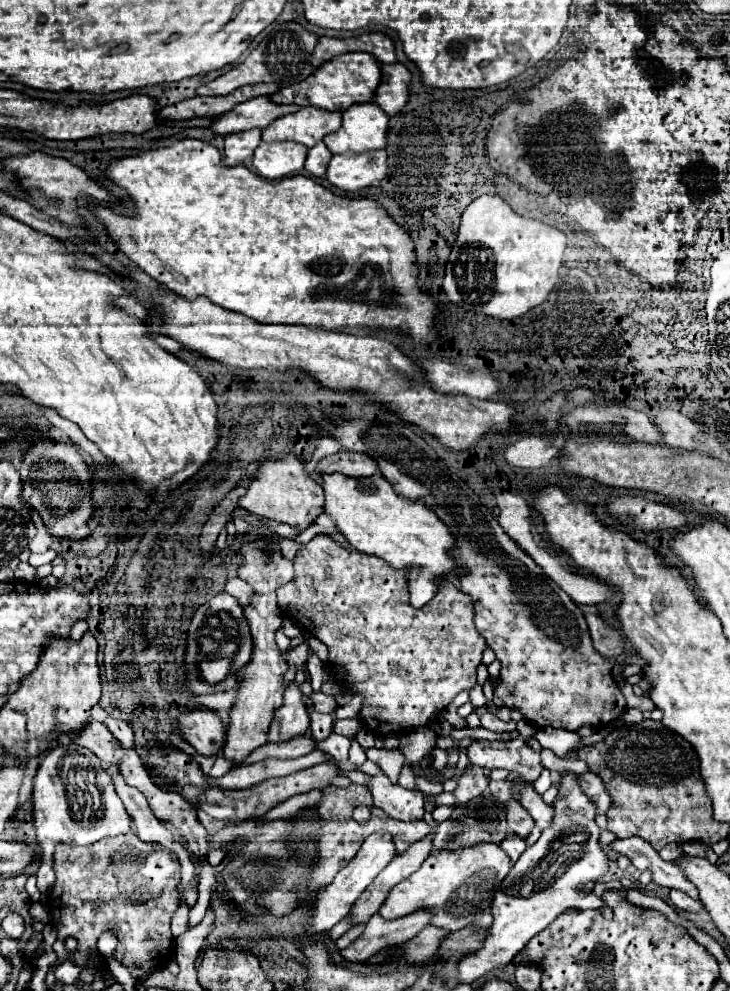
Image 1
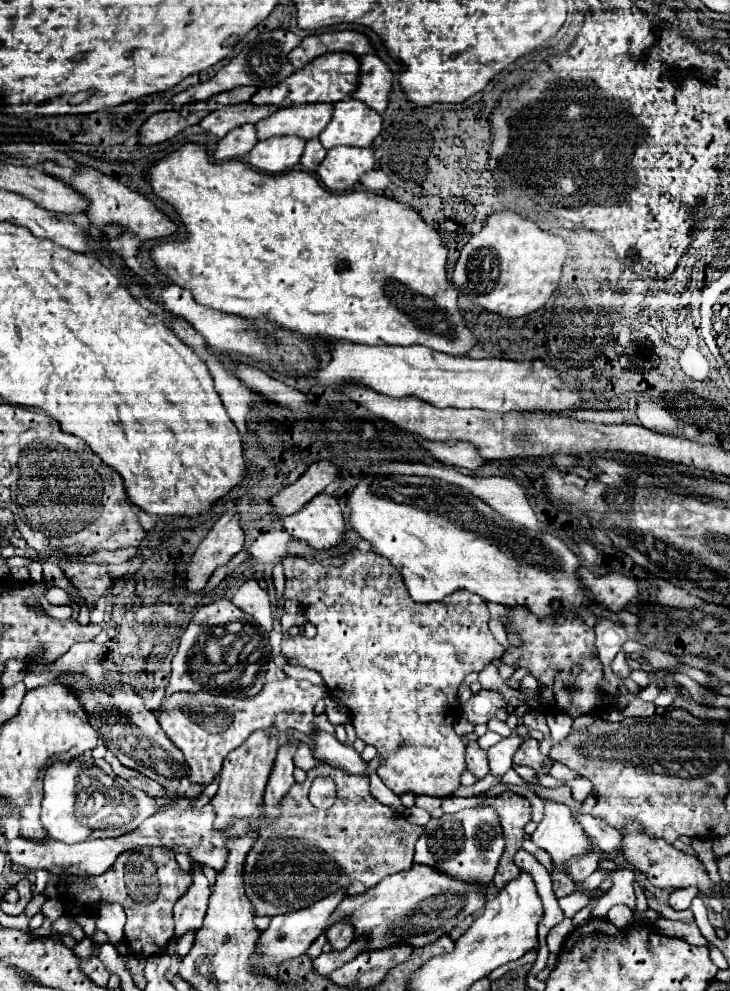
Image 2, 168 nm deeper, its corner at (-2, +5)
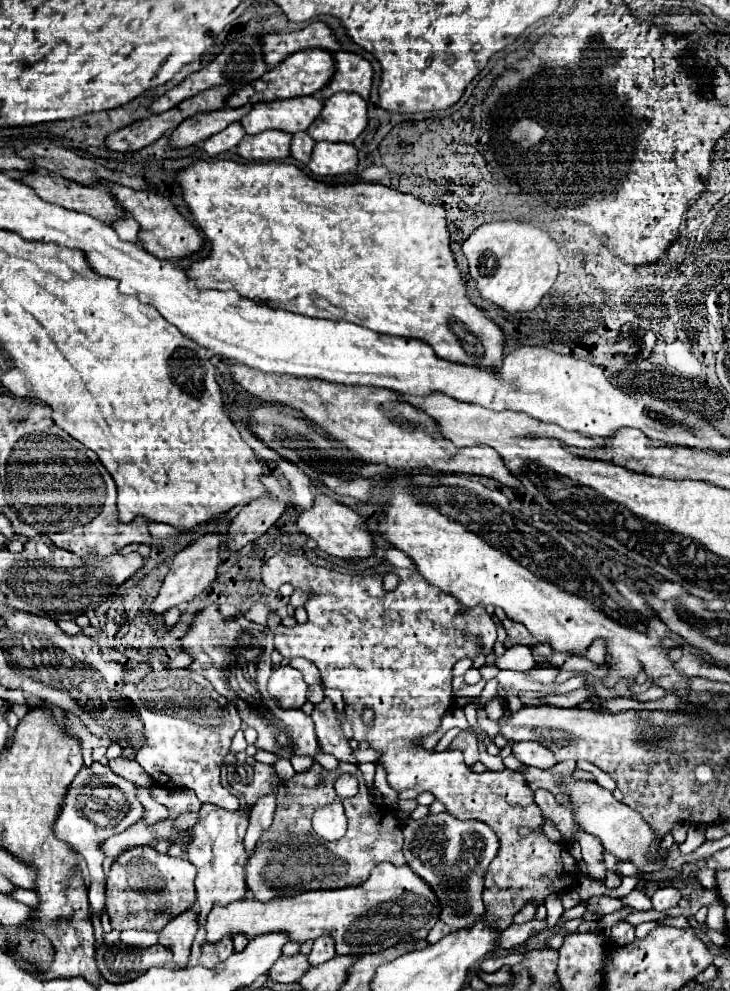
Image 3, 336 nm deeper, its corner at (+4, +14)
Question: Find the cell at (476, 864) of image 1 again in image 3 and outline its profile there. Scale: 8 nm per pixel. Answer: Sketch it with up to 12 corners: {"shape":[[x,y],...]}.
{"shape":[[407,864],[359,886],[215,906],[207,940],[331,934],[337,954],[427,938],[441,904]]}

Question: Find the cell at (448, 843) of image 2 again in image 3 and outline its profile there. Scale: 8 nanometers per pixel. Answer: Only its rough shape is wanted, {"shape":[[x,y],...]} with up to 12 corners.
{"shape":[[449,812],[405,820],[405,860],[453,932],[485,914],[491,828]]}

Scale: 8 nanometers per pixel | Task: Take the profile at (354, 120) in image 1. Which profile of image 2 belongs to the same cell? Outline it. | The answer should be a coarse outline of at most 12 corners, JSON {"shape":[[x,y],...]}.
{"shape":[[349,97],[319,135],[325,149],[371,147],[381,115]]}

